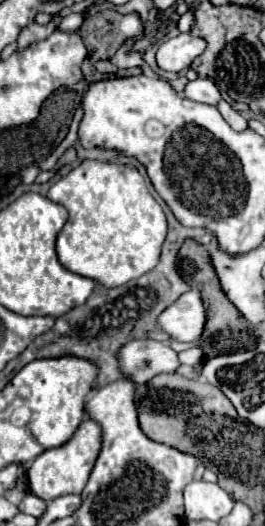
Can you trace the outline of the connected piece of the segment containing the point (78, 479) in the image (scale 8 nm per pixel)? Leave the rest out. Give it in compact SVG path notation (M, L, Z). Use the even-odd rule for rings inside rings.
M83 420L75 434L63 446L45 450L33 460L27 470L29 490L45 502L51 502L65 494L81 494L91 474L91 466L95 464L95 454L99 454L99 426L95 426L95 422L91 420Z

